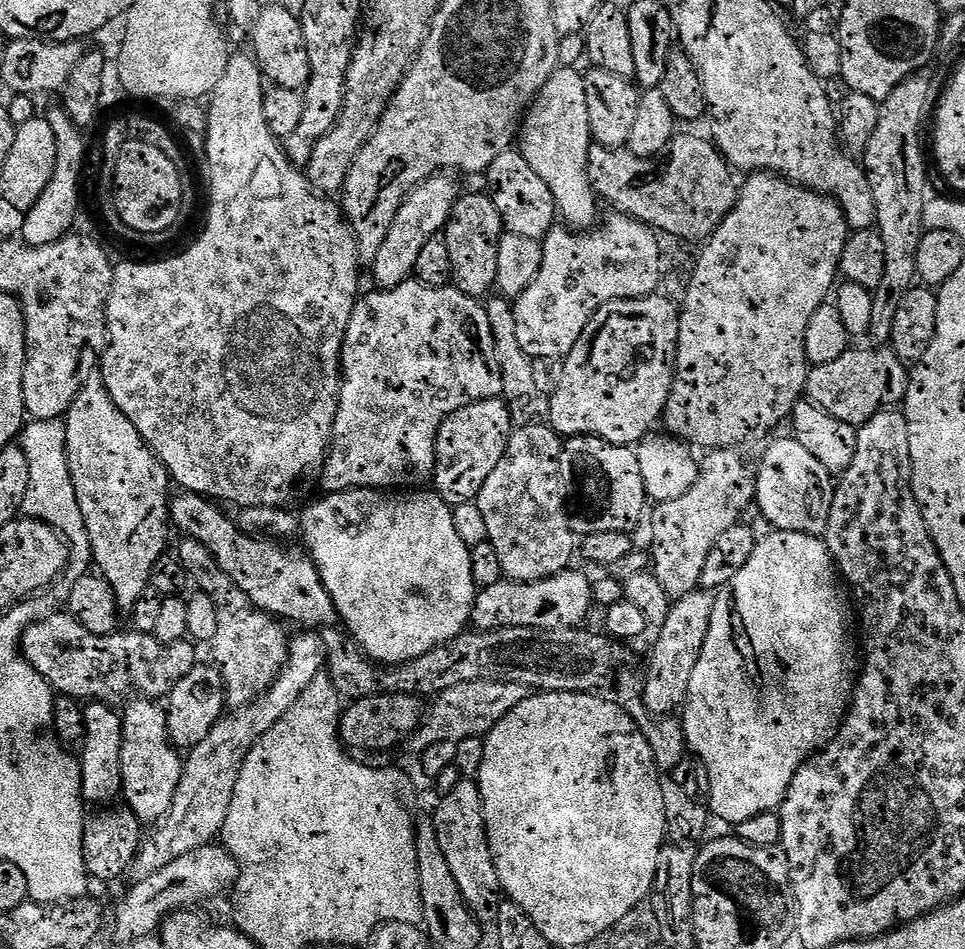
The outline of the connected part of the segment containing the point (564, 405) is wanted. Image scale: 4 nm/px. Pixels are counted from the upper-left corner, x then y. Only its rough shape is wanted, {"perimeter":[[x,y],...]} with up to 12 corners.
{"perimeter":[[606,302],[547,423],[635,446],[664,415],[680,308]]}

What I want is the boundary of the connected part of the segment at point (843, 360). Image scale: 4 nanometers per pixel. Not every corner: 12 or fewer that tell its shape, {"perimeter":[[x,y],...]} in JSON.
{"perimeter":[[849,350],[811,369],[810,399],[862,425],[885,407],[882,361]]}

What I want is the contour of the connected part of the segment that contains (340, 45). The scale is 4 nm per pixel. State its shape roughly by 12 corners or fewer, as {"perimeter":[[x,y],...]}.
{"perimeter":[[299,13],[310,54],[286,153],[307,166],[342,110],[361,13]]}

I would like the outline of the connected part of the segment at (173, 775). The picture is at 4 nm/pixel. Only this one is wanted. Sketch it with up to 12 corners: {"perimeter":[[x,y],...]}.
{"perimeter":[[167,711],[122,712],[122,796],[144,822],[167,814],[184,769]]}

